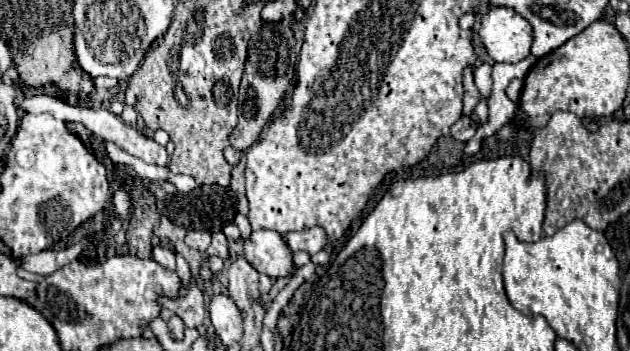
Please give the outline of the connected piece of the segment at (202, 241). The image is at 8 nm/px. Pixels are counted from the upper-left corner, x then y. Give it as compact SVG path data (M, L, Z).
M189 231L185 237L185 243L191 248L205 251L211 243L209 231Z

